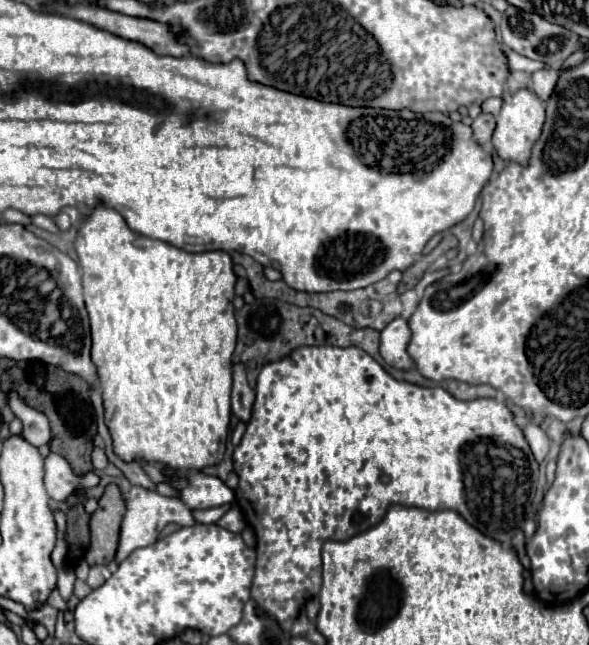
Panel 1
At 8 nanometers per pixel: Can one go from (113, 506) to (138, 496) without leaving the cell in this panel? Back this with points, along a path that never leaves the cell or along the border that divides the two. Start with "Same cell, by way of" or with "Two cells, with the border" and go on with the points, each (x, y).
Two cells, with the border (114, 563), (120, 539), (120, 528), (123, 522), (124, 514), (126, 513), (126, 500), (124, 493)

